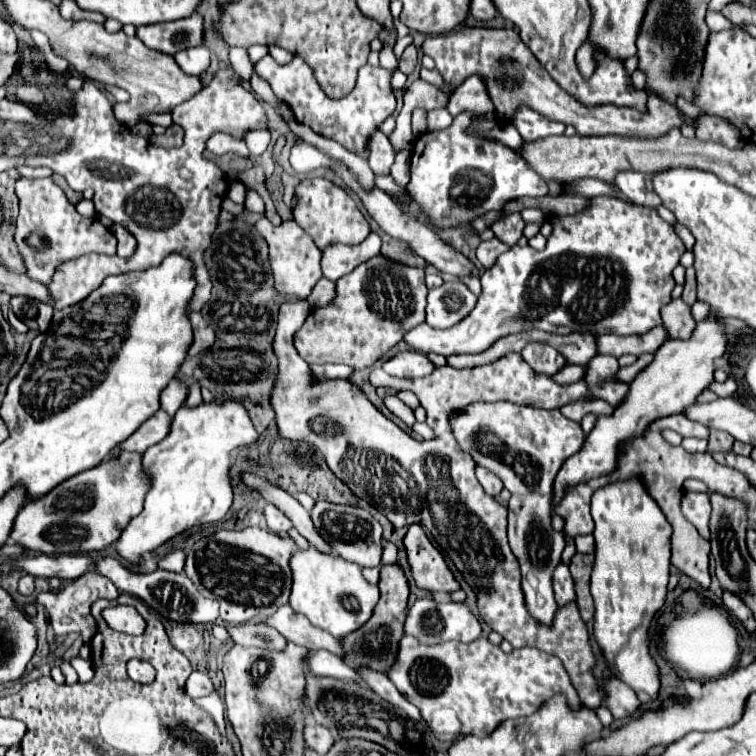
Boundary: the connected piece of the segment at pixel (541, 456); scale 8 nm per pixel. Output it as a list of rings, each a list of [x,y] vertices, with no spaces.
[[[498,401],[498,403],[470,405],[462,413],[452,415],[450,425],[460,447],[466,453],[470,453],[480,467],[486,467],[494,475],[498,475],[504,487],[512,493],[510,505],[508,505],[508,541],[510,541],[512,553],[518,557],[522,567],[522,589],[526,595],[526,605],[532,617],[536,617],[544,625],[550,625],[558,607],[554,601],[554,591],[552,591],[552,573],[556,565],[560,563],[560,555],[564,549],[564,533],[552,529],[552,495],[554,495],[552,491],[554,491],[556,473],[560,471],[562,463],[566,461],[566,457],[572,457],[584,443],[580,423],[564,417],[560,409],[548,411],[548,409],[536,409],[526,405],[514,405],[508,401]]]

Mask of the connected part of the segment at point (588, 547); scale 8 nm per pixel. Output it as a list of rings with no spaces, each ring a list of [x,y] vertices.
[[[578,535],[576,539],[576,549],[582,553],[594,553],[594,537],[592,535]]]

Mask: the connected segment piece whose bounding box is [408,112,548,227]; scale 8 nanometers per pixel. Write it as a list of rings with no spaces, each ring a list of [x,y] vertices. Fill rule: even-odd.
[[[463,112],[454,117],[450,129],[424,133],[416,139],[410,161],[408,191],[420,203],[434,225],[458,227],[492,209],[502,209],[518,197],[544,197],[548,185],[516,153],[498,141],[478,139],[466,130],[475,113]]]

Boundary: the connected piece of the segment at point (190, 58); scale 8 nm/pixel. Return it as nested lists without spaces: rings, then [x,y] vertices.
[[[192,47],[184,49],[174,55],[178,67],[188,75],[200,75],[210,65],[210,51],[206,47]]]

